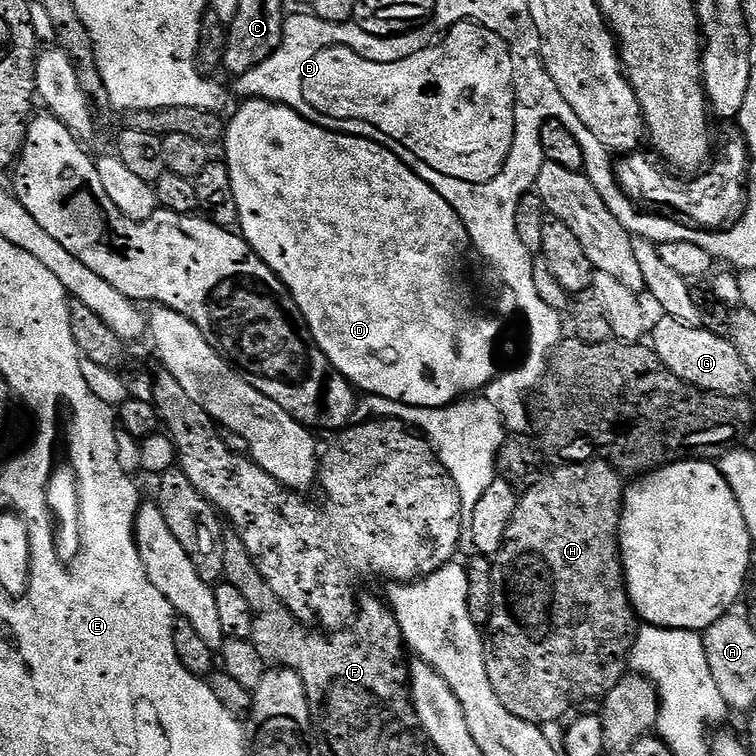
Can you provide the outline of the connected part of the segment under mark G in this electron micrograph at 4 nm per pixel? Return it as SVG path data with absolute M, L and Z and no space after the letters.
M661 315L659 319L660 321L653 328L651 325L650 346L658 354L658 358L666 366L666 370L670 370L670 374L682 378L682 382L699 388L701 392L713 392L723 396L747 397L749 395L748 391L754 388L750 370L746 370L746 362L742 362L742 354L738 354L738 350L727 336L719 336L702 327L691 328L669 316Z

